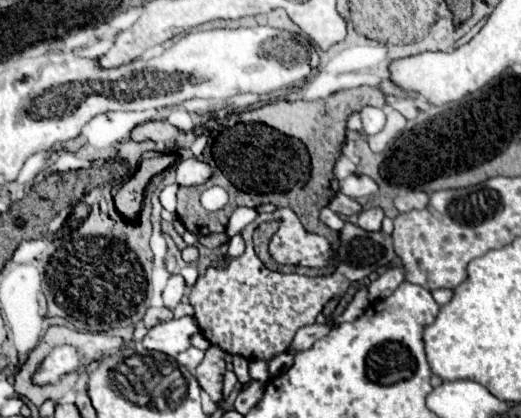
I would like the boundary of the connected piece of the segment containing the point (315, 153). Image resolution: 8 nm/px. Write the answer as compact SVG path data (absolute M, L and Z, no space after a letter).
M360 86L360 88L352 88L352 90L344 90L344 92L336 92L326 100L314 100L314 102L304 102L304 100L278 100L254 110L246 110L240 114L232 114L228 118L228 122L218 128L214 132L214 138L210 142L210 156L216 164L216 168L226 176L226 180L232 184L226 186L226 190L230 192L230 200L228 204L218 210L218 212L208 212L202 204L200 204L200 194L190 194L190 188L178 188L178 218L180 222L186 226L186 230L202 236L202 234L216 234L216 232L224 232L228 226L228 220L232 216L232 212L238 206L248 206L248 208L256 208L264 202L272 202L278 208L292 208L296 212L296 216L300 218L302 226L312 232L312 234L322 234L328 238L328 242L332 244L332 248L340 246L340 234L330 230L326 224L320 222L318 214L324 206L330 204L330 200L338 194L338 182L334 178L334 164L342 154L342 144L346 140L346 118L360 110L362 106L384 106L384 96L378 88L368 88L368 86Z

